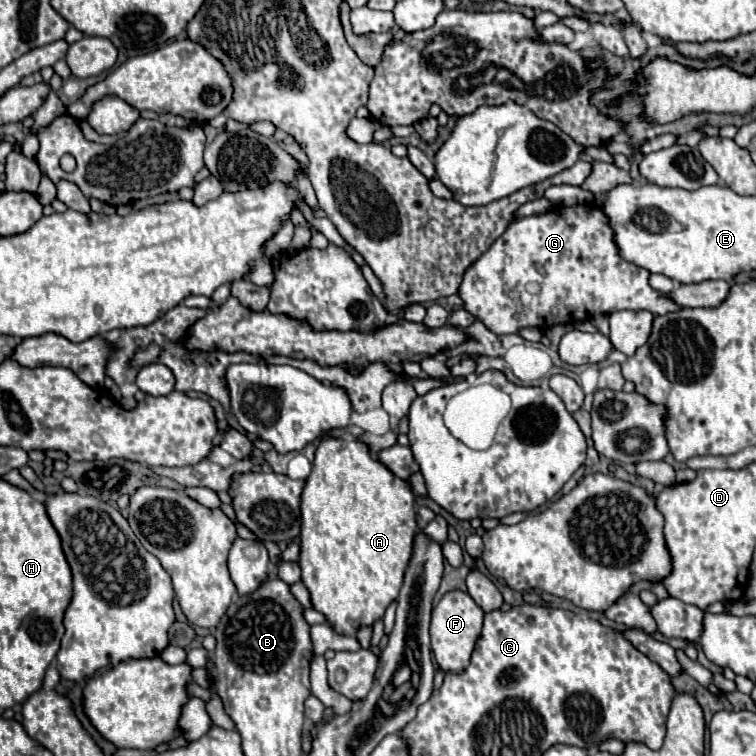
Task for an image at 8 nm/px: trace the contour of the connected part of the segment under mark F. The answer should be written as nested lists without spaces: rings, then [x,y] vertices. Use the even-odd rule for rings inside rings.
[[[448,592],[442,596],[438,606],[432,610],[432,624],[430,624],[430,638],[432,638],[432,652],[438,662],[438,668],[448,674],[456,672],[462,674],[472,658],[476,642],[482,634],[484,612],[482,608],[470,598],[466,592]]]

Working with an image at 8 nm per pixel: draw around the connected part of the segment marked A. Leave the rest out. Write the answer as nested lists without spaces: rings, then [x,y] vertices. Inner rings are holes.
[[[340,438],[320,442],[302,492],[302,552],[298,564],[314,608],[326,616],[334,632],[352,636],[362,624],[374,624],[374,620],[384,616],[384,610],[402,588],[404,572],[414,552],[414,534],[418,532],[416,518],[410,482],[394,476],[370,452],[368,444]]]

